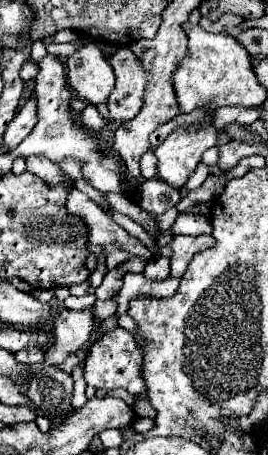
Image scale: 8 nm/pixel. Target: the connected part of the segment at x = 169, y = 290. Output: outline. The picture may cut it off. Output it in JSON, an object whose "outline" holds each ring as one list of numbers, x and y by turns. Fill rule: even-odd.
{"outline":[[126,273,122,277,124,285,118,291,118,308,116,318,118,325,126,329,130,333,136,332,136,323,134,320,126,320,126,312,128,310,128,301,134,297,172,297,178,291,180,279,178,277,166,277,164,281,154,281,144,277,144,273]]}

